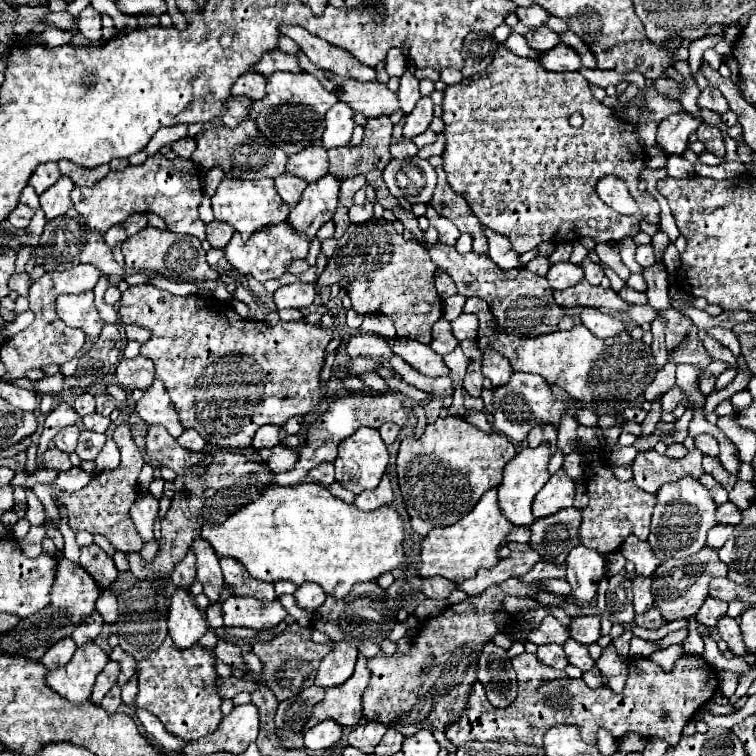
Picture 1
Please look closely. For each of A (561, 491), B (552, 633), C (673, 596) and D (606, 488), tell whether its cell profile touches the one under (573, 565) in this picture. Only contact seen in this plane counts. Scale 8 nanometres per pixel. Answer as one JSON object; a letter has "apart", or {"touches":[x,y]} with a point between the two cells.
{"A":"apart","B":"apart","C":"apart","D":{"touches":[592,550]}}

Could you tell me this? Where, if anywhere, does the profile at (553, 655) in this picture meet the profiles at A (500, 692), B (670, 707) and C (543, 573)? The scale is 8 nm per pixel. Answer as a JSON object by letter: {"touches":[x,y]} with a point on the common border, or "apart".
{"A":"apart","B":{"touches":[540,662]},"C":"apart"}

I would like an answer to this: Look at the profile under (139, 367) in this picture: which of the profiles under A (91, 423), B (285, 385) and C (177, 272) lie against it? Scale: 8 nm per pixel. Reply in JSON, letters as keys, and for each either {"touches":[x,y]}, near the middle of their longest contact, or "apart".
{"A":"apart","B":{"touches":[151,362]},"C":"apart"}

